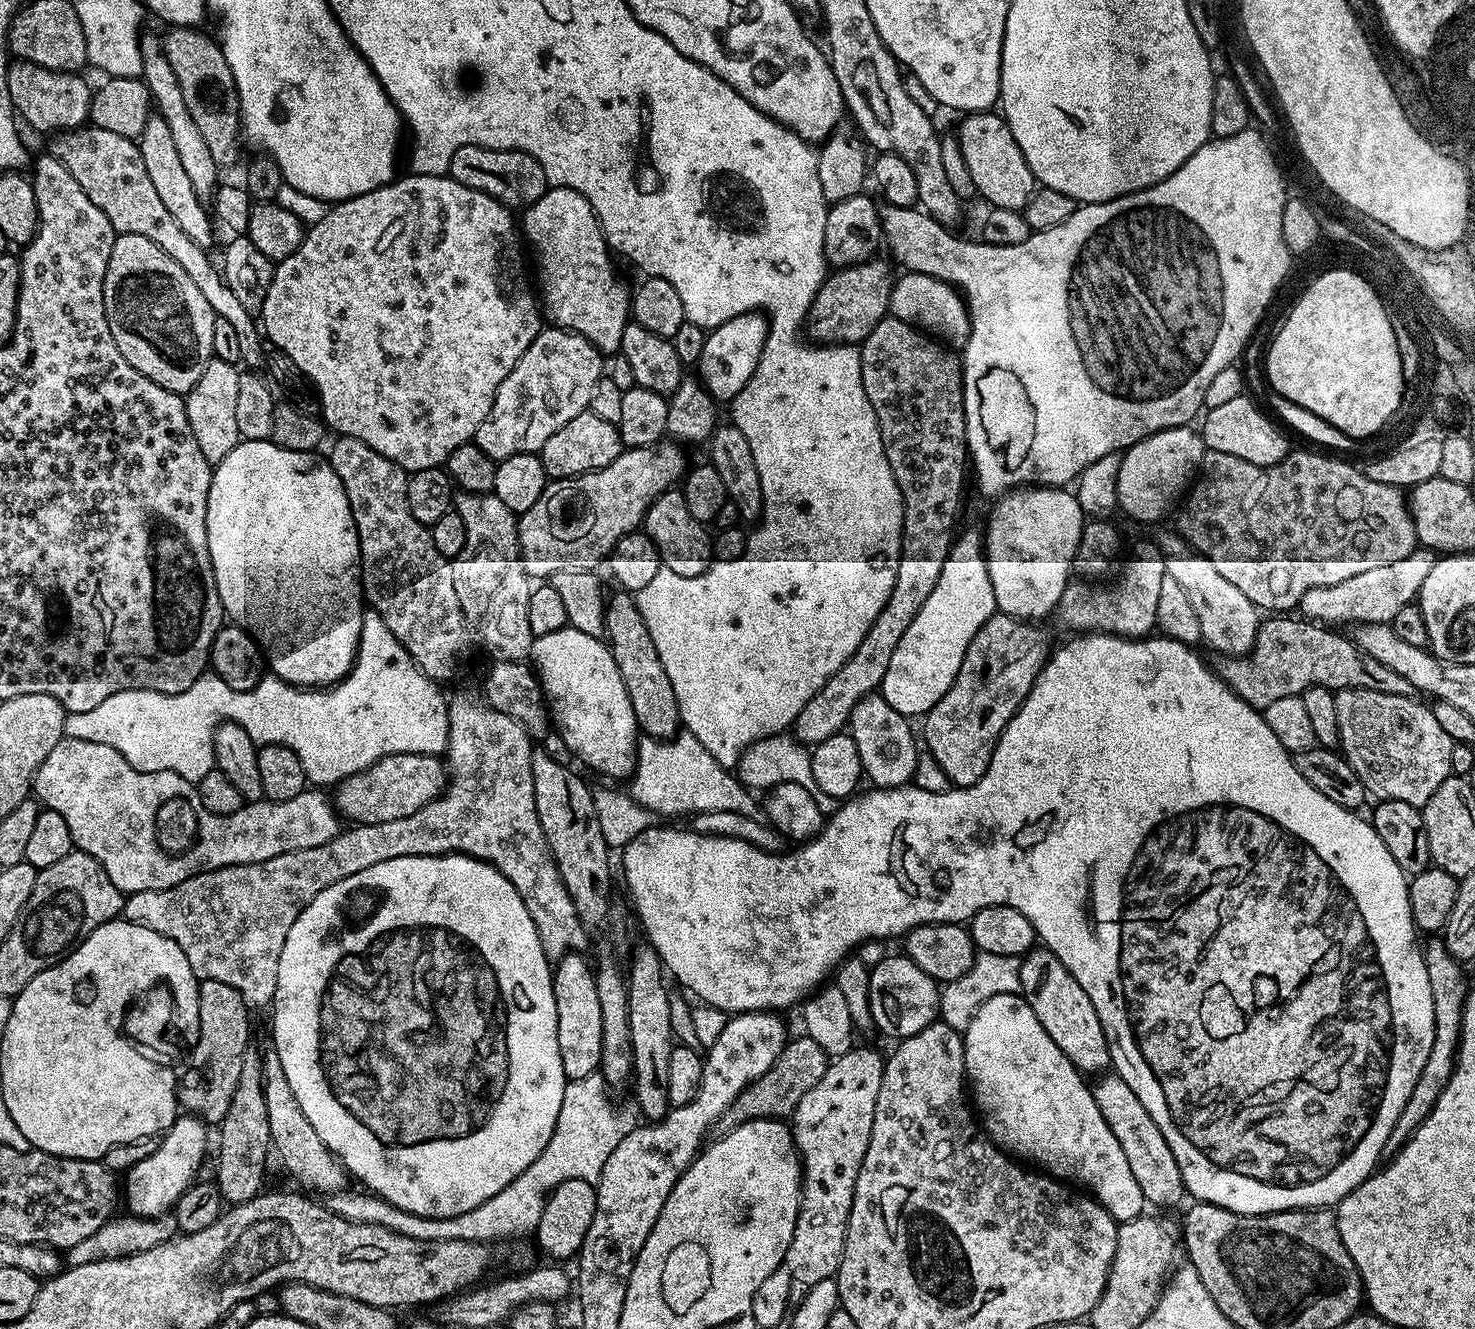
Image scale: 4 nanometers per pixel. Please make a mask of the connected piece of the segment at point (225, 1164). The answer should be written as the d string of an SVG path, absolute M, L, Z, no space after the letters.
M249 1050L244 1055L242 1074L238 1077L230 1110L224 1115L223 1128L224 1141L218 1150L214 1182L221 1197L235 1206L252 1199L261 1191L268 1152L270 1156L269 1115L266 1114L264 1097L264 1061L259 1051L256 1053L256 1050Z

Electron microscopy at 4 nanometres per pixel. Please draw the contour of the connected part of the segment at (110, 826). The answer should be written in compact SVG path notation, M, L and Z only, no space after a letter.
M63 738L54 750L50 750L50 754L42 762L42 766L37 770L34 792L38 797L41 805L47 806L51 811L62 814L66 818L66 824L70 826L72 834L72 843L77 849L91 856L98 861L106 870L106 874L110 878L110 882L114 882L114 886L118 886L118 890L125 894L134 892L145 892L146 890L164 890L172 889L180 882L184 882L187 878L197 876L200 872L210 869L225 868L228 865L248 865L261 864L272 858L278 858L280 854L290 854L296 850L309 849L315 846L322 846L326 842L330 842L342 831L342 820L334 809L331 799L328 800L323 796L323 791L305 790L294 798L289 800L274 800L271 802L248 802L240 811L230 816L213 816L204 813L197 803L196 792L193 783L180 777L174 772L156 772L144 773L132 768L130 762L118 750L108 745L102 745L98 742L80 741L69 738Z

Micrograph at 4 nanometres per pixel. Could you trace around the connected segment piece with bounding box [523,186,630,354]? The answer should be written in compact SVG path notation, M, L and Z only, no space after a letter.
M552 186L535 204L523 209L524 236L534 247L540 248L540 264L544 267L542 304L546 312L548 307L549 314L556 319L553 321L559 327L577 336L585 336L601 353L616 354L620 352L624 329L630 323L628 288L608 272L599 276L596 272L584 273L576 268L576 260L580 264L604 264L608 256L604 253L606 241L603 231L593 227L580 232L575 218L568 216L568 199L570 193L567 188Z

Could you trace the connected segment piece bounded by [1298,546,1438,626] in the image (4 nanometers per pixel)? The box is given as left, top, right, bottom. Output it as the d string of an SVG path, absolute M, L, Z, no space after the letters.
M1420 546L1415 552L1402 558L1402 562L1366 570L1366 574L1358 574L1341 584L1331 583L1326 588L1309 588L1299 597L1299 615L1324 626L1340 626L1336 624L1348 624L1351 620L1356 626L1361 624L1391 625L1394 614L1398 614L1402 606L1413 603L1419 597L1422 582L1426 574L1430 574L1437 559L1435 551Z

